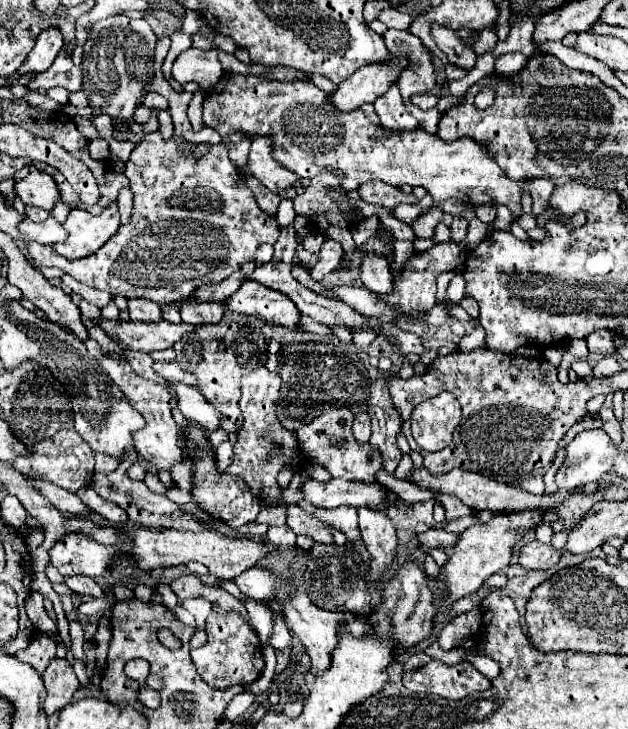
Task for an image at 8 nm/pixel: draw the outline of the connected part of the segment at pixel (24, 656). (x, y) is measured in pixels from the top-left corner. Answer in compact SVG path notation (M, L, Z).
M40 634L34 636L28 644L28 648L18 650L16 658L22 662L32 664L34 668L38 668L38 672L42 674L46 670L46 662L50 662L50 658L56 656L56 644L54 640L40 640Z

